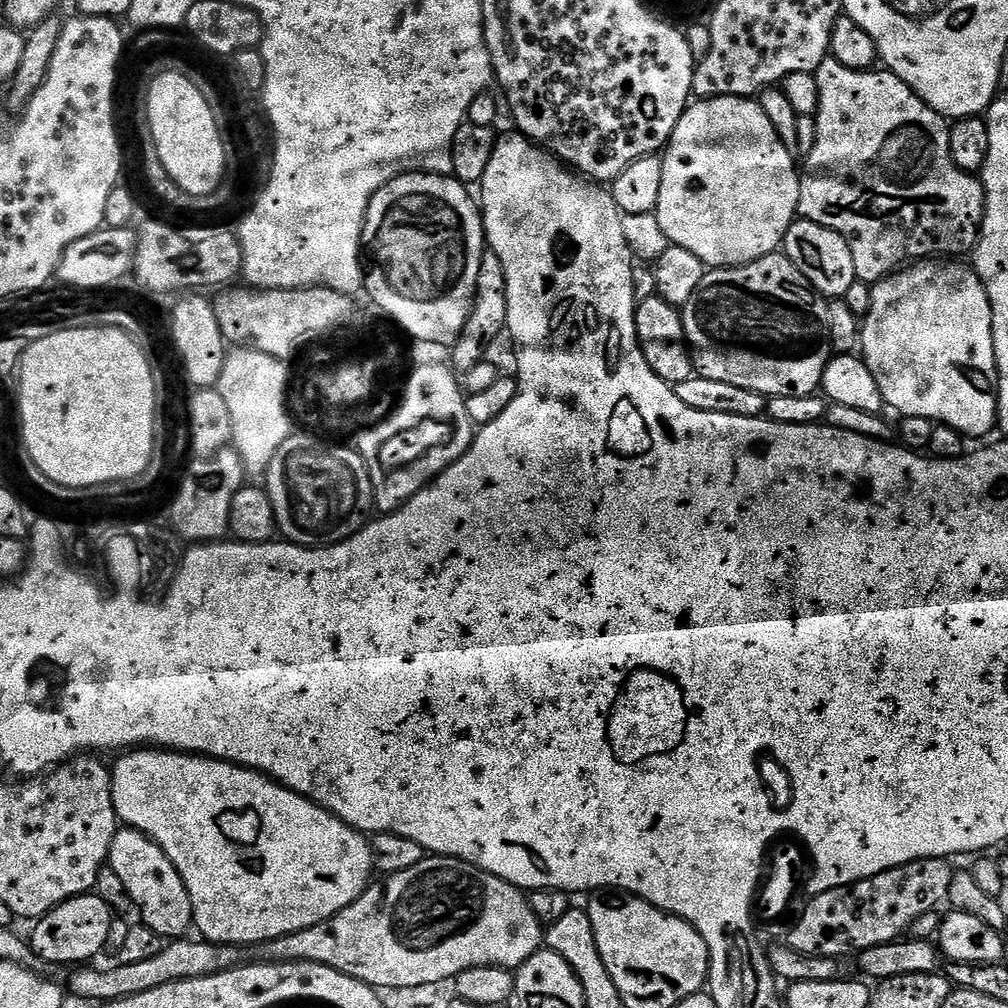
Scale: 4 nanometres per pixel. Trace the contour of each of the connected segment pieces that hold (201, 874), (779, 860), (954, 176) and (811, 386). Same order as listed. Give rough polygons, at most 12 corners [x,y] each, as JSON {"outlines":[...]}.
{"outlines":[[[190,752],[111,765],[192,923],[259,946],[369,887],[369,837]],[[769,847],[752,885],[751,923],[787,937],[806,903],[809,853]],[[826,59],[799,215],[857,281],[964,258],[984,186],[887,70]],[[779,251],[705,271],[682,309],[695,371],[815,396],[825,297]]]}

